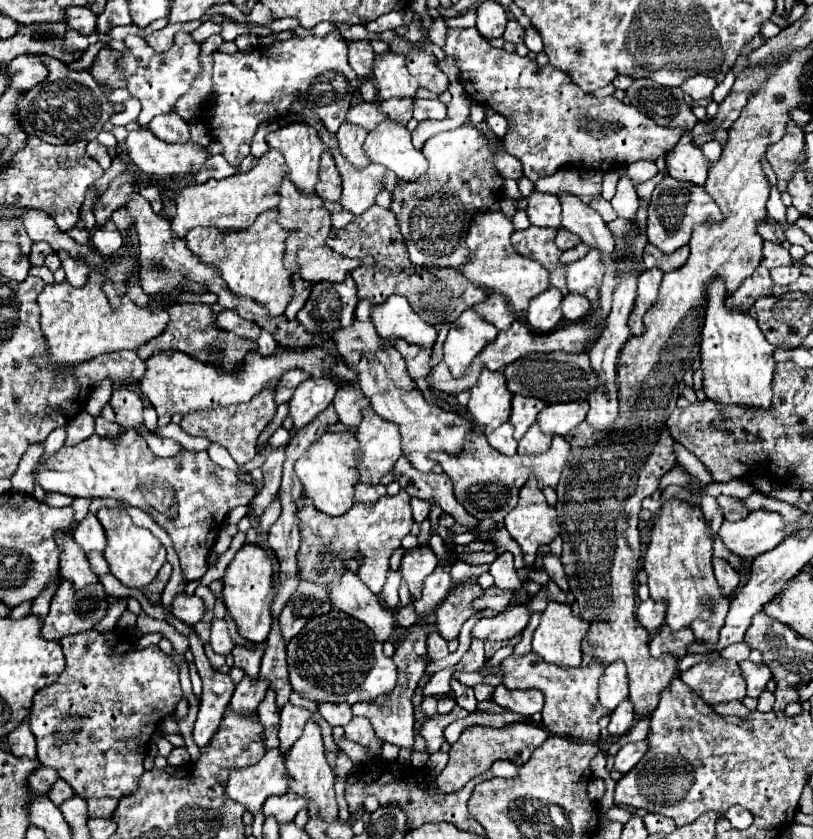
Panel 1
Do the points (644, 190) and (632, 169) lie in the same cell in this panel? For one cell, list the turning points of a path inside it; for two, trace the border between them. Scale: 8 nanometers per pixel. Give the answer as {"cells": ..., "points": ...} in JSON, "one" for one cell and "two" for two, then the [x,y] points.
{"cells":"two","points":[[636,185],[640,185],[646,182],[647,180],[657,175],[658,172],[660,172]]}

